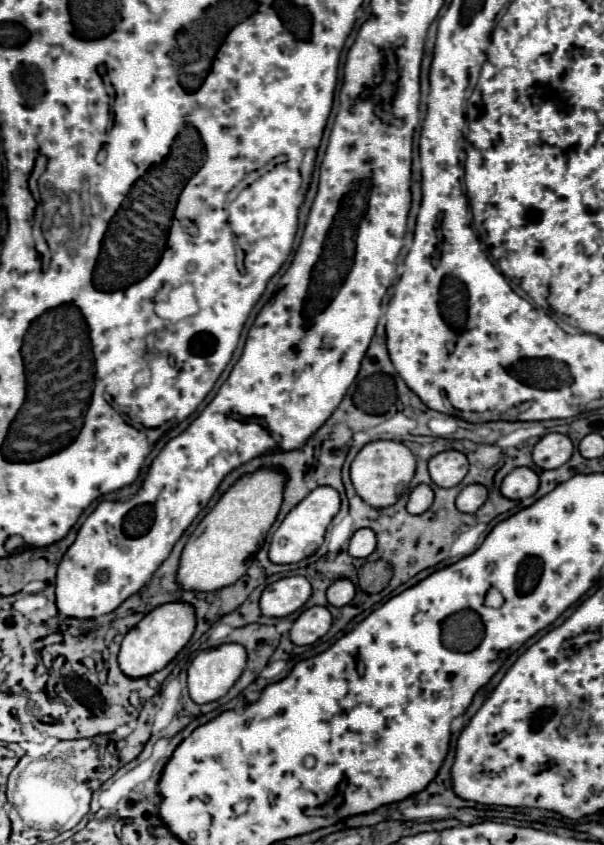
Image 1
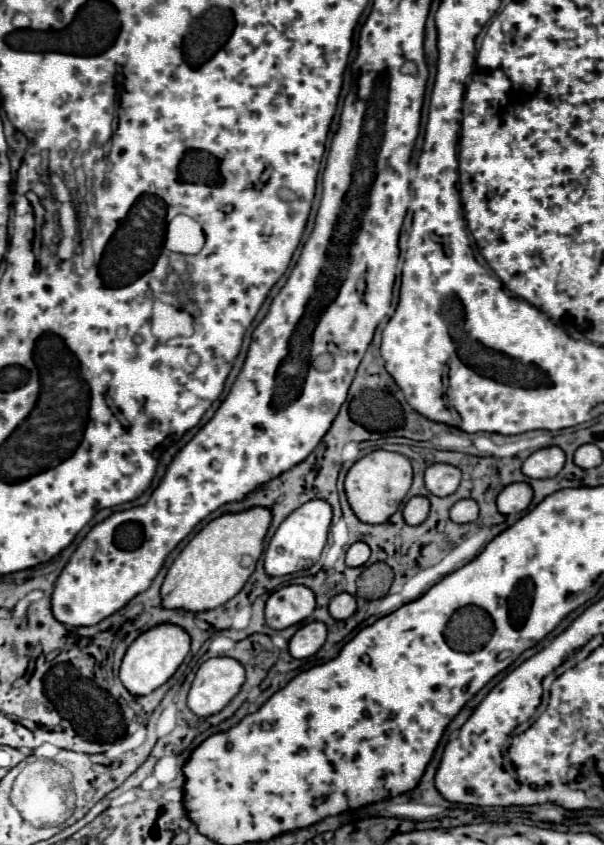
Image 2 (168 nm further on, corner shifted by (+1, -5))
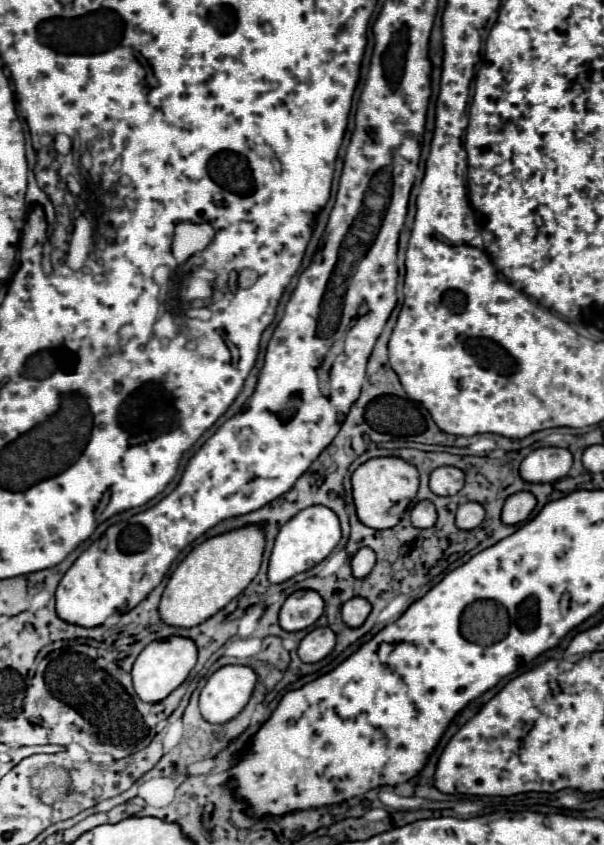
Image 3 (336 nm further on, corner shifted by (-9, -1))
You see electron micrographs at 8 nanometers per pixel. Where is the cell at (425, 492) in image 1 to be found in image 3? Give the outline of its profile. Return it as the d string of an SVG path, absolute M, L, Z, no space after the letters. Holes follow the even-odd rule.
M420 501L412 507L410 517L412 517L412 525L418 529L432 527L436 523L436 507L430 501Z

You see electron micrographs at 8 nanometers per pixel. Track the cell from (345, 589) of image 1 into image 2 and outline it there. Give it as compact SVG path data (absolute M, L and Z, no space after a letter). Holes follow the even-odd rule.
M340 593L330 601L328 609L330 609L330 615L334 619L338 619L338 621L348 619L348 617L352 617L356 613L356 599L352 595L348 595L348 593Z

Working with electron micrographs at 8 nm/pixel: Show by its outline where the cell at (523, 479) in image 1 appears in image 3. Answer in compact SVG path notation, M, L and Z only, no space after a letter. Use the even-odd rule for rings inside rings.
M522 491L522 493L514 493L506 499L504 509L502 509L502 521L506 525L516 525L520 521L524 521L532 509L536 507L536 497L530 491Z

